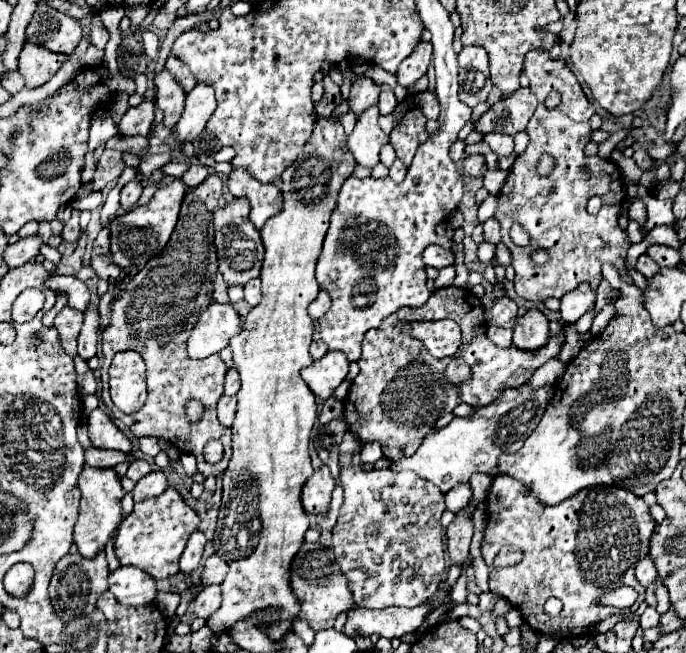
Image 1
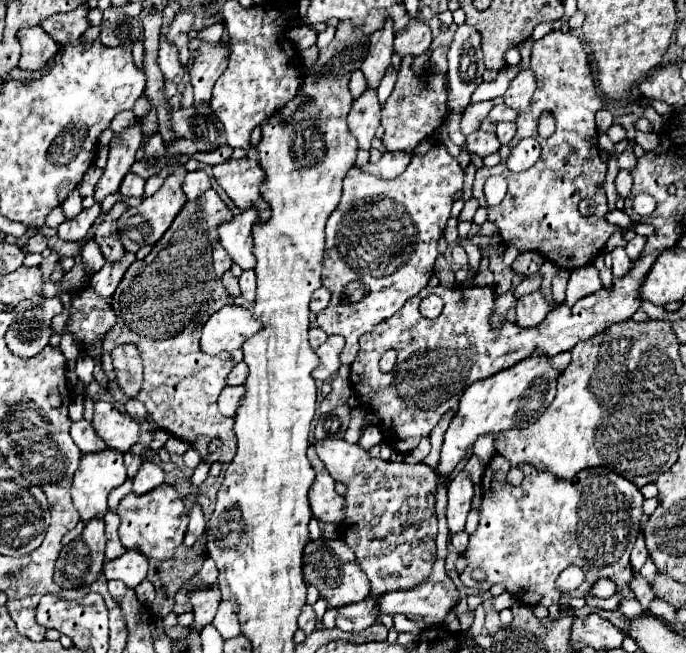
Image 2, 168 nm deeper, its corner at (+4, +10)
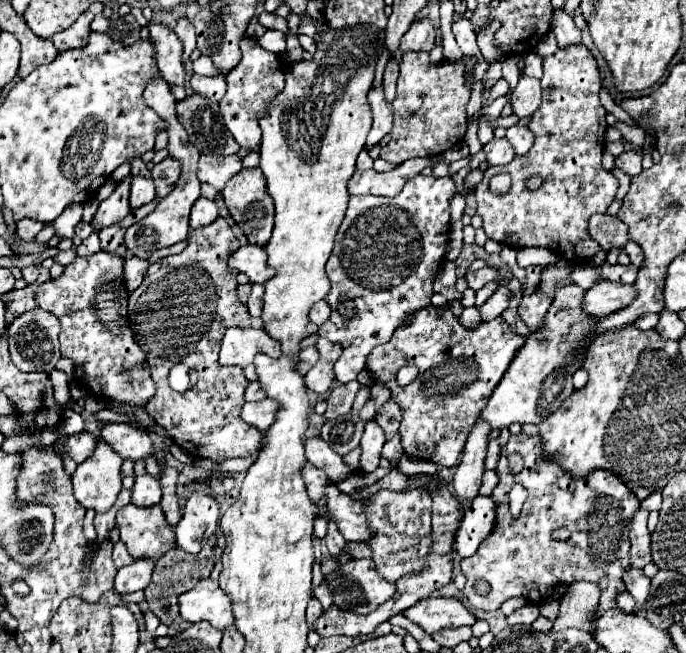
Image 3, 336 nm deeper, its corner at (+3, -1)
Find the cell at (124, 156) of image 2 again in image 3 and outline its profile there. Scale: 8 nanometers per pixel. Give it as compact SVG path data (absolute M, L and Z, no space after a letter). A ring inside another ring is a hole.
M133 175L121 179L115 187L115 191L99 203L99 209L93 217L93 229L103 229L103 227L109 227L117 221L121 221L131 209L129 209L129 185L131 185L131 179Z

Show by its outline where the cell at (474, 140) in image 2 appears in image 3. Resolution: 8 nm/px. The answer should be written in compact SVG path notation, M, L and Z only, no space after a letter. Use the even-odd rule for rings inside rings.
M505 139L489 141L487 145L483 145L483 153L487 155L487 163L493 167L507 165L515 157L515 151L509 147L509 143L505 143Z

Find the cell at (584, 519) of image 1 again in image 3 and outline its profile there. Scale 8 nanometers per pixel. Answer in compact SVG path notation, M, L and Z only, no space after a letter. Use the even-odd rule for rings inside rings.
M521 433L517 437L511 437L509 443L501 449L501 457L497 461L495 471L499 475L499 483L491 493L491 497L497 503L495 527L493 527L491 535L481 541L477 553L461 561L461 571L467 577L463 593L471 601L471 605L477 609L495 611L501 607L501 603L505 599L511 599L511 597L523 597L531 605L539 605L553 593L553 587L557 587L557 585L569 587L577 581L591 581L601 587L601 599L599 599L597 613L603 615L605 611L613 609L617 595L625 591L621 577L629 569L629 547L631 547L629 525L631 525L635 511L639 509L637 497L609 471L595 471L595 473L589 473L585 479L571 479L569 475L565 475L565 471L561 471L561 467L557 467L557 463L545 461L545 457L541 455L541 449L539 449L537 435L529 437L529 435ZM509 453L519 453L525 461L523 469L517 475L513 475L509 469L509 463L507 463ZM513 483L521 483L529 491L529 497L517 519L509 513L509 499L507 499ZM561 527L571 531L571 537L567 541L557 541L551 535L553 531L557 531ZM477 579L485 579L491 585L489 595L485 595L485 597L477 595L477 591L473 589Z

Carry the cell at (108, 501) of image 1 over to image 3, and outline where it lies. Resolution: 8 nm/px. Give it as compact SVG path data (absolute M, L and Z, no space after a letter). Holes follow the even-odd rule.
M99 439L97 451L95 451L85 463L77 465L77 469L75 469L75 473L73 473L73 491L75 491L75 499L77 499L85 509L93 509L95 513L105 513L105 511L109 511L109 509L113 507L115 499L117 499L117 493L123 489L123 487L121 487L121 463L123 463L121 455L117 455L107 443L101 443L101 439Z

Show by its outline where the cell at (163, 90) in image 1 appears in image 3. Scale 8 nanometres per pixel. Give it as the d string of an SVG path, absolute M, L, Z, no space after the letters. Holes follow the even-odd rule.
M149 25L149 35L157 45L157 65L169 85L185 85L185 69L181 65L181 43L177 35L163 25Z

